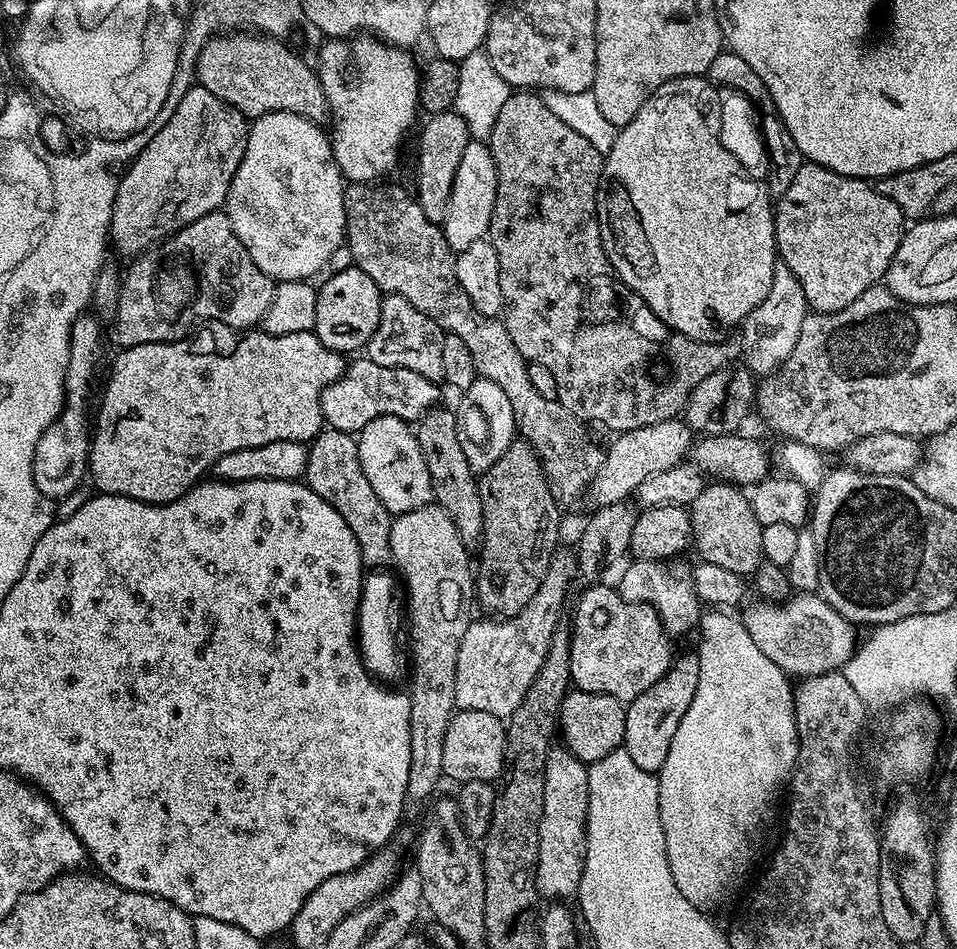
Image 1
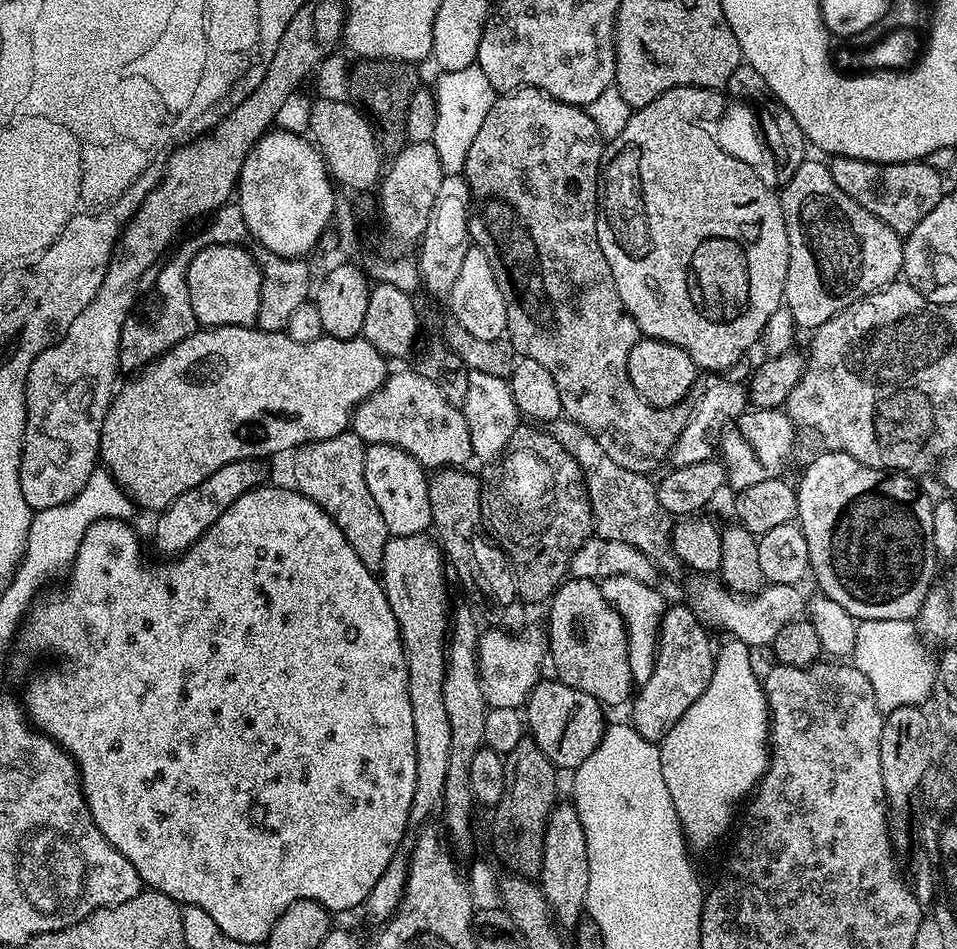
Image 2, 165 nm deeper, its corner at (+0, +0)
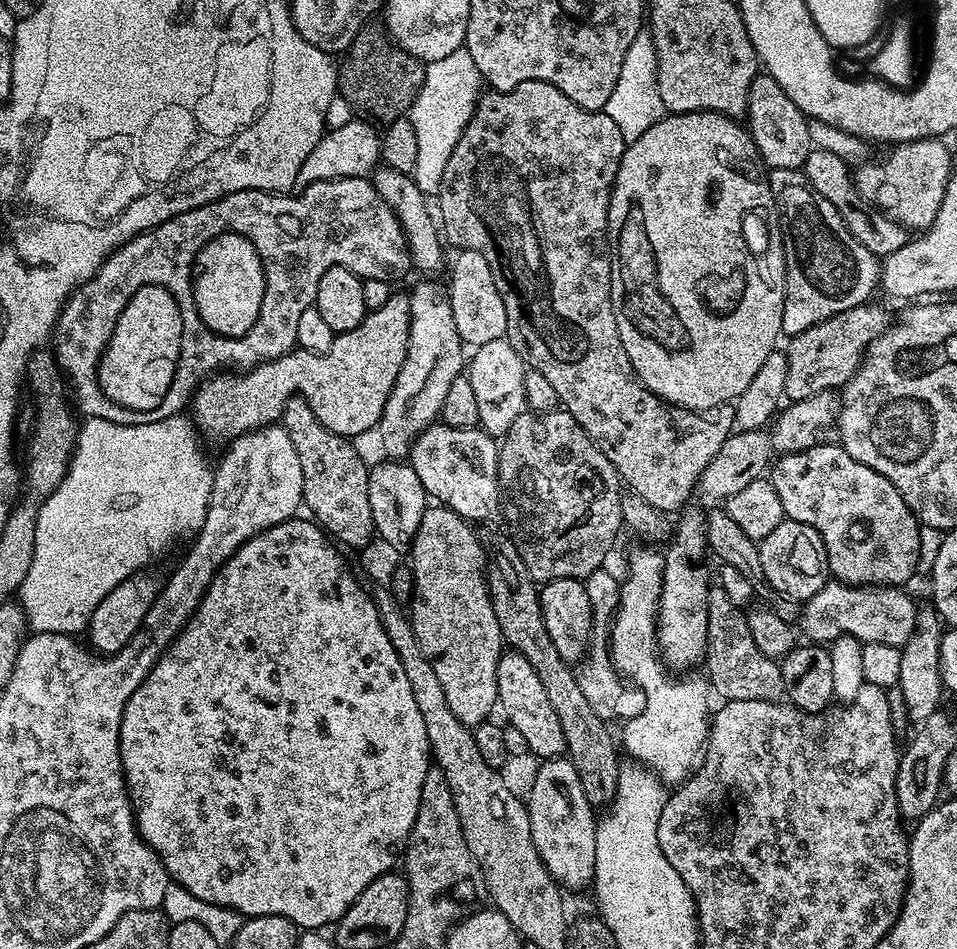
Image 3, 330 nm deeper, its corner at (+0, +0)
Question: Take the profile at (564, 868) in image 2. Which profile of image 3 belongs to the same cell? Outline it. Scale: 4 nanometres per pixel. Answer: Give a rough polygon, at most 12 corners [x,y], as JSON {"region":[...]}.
{"region":[[567,758],[526,795],[534,846],[561,889],[594,880],[597,813]]}

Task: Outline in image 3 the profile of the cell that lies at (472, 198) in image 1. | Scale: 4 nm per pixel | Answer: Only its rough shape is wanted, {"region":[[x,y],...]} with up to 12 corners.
{"region":[[443,287],[408,294],[407,354],[378,424],[411,453],[466,366]]}

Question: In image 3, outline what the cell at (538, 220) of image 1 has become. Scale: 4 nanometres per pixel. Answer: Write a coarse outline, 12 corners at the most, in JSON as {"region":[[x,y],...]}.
{"region":[[558,86],[488,90],[446,162],[506,339],[651,508],[724,424],[637,378],[612,309],[626,141]]}

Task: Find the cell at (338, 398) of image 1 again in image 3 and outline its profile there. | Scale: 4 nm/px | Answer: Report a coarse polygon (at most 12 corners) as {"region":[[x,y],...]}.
{"region":[[435,422],[410,463],[464,520],[500,512],[497,441]]}

